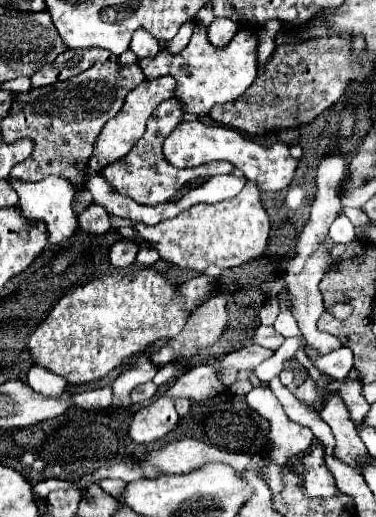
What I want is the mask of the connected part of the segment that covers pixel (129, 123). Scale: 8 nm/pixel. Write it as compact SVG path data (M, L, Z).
M159 77L159 79L151 79L151 81L143 81L139 87L135 87L131 93L127 93L125 105L121 107L119 115L115 115L115 119L111 119L111 123L107 123L107 127L103 127L103 131L99 133L99 139L95 141L95 151L89 159L89 167L95 171L101 171L105 165L119 161L123 155L127 155L131 151L131 147L141 139L141 135L145 133L145 123L151 117L151 113L157 109L159 103L167 101L173 97L173 89L175 89L175 79L167 77Z

